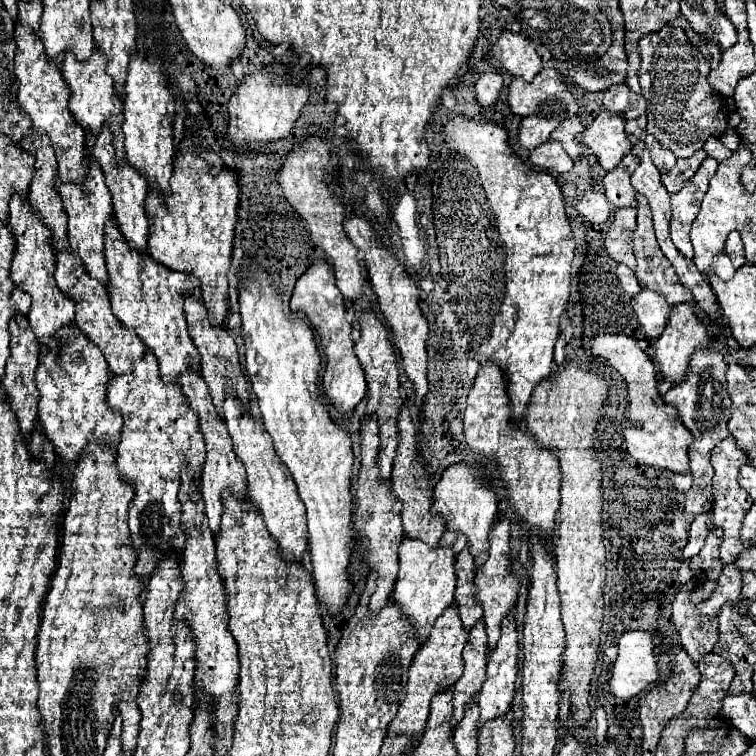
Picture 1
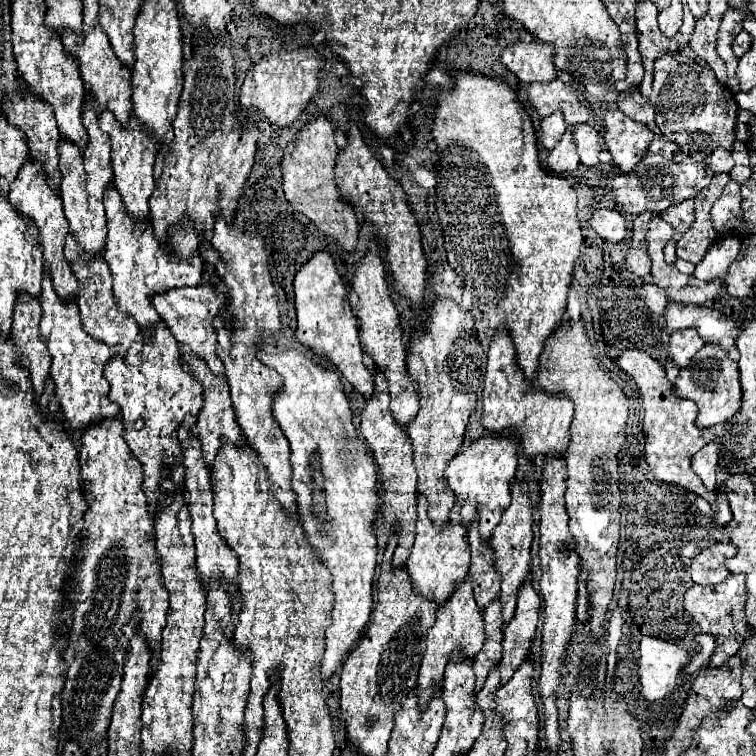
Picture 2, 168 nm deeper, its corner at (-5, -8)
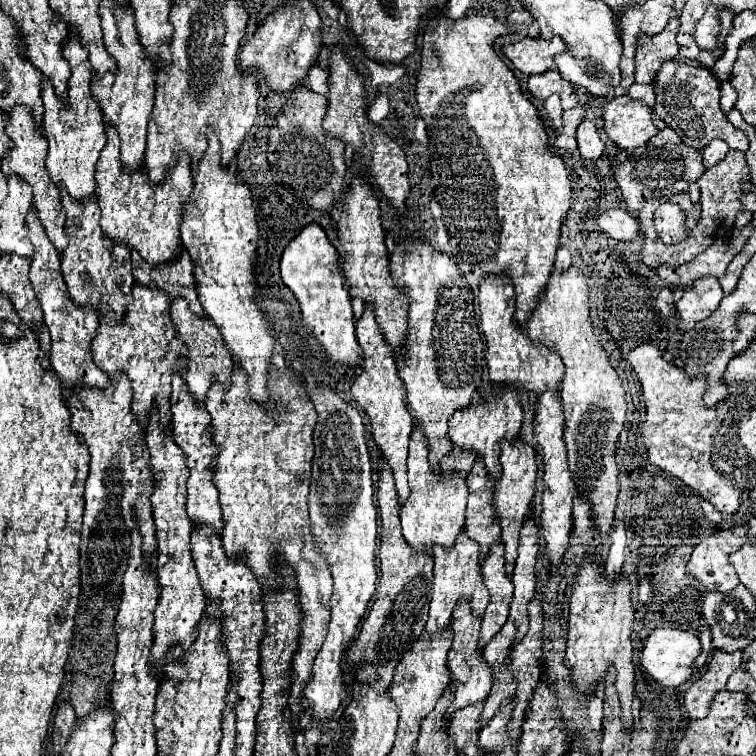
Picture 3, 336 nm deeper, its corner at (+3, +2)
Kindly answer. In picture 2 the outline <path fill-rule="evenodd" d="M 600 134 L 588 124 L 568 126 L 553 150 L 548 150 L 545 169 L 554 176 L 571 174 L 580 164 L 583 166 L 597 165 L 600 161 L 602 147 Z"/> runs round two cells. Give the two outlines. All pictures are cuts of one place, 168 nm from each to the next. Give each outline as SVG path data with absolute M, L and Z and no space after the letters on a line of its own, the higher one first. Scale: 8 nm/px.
M575 124L572 125L572 138L580 157L580 164L589 167L597 165L602 153L598 131L588 124Z
M568 126L555 148L547 153L544 167L554 176L571 174L580 166L580 157L572 138L572 126Z

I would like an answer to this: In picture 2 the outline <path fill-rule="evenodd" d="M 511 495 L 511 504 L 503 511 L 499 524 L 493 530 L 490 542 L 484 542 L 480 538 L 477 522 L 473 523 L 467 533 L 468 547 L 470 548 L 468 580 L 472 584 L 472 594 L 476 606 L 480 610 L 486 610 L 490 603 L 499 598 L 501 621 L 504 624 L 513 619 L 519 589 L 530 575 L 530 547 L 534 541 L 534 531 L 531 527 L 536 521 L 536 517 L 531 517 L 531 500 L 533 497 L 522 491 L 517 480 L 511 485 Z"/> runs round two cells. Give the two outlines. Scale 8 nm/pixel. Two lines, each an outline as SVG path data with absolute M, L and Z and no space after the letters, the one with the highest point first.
M515 480L511 485L511 504L503 511L499 524L493 530L490 544L492 547L492 567L496 574L500 576L500 610L501 621L507 624L513 619L516 611L517 598L520 587L525 584L530 575L531 554L530 547L534 536L532 524L536 517L531 517L531 497L530 494L522 491L519 481Z
M474 522L467 533L468 547L470 548L470 566L468 580L472 584L472 594L476 606L480 610L486 610L490 603L494 602L500 596L500 576L492 567L492 547L490 542L484 542L478 531L477 522Z

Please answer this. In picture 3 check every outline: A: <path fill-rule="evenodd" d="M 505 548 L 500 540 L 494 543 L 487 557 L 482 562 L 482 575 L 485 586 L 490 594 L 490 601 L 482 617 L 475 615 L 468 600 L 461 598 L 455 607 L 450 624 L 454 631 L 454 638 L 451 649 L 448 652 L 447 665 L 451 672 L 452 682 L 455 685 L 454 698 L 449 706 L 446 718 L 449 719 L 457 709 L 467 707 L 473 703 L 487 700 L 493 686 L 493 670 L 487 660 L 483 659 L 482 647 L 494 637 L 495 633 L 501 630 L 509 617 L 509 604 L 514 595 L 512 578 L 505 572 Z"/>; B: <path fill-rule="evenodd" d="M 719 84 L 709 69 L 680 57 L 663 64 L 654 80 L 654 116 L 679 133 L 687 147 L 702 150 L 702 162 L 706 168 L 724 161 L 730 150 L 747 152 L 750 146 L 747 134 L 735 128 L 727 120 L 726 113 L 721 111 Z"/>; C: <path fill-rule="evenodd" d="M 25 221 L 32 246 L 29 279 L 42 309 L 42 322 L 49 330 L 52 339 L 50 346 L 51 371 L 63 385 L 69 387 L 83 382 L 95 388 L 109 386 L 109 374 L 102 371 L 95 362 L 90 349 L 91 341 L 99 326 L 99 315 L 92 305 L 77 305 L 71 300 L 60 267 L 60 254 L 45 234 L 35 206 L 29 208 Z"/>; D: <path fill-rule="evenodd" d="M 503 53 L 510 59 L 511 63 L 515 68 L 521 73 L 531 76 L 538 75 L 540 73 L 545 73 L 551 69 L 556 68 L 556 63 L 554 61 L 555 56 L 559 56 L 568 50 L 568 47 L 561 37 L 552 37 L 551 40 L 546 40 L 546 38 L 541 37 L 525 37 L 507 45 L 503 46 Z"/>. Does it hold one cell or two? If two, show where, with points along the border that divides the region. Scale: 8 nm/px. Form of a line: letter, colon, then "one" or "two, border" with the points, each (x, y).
A: two, border (482, 617), (478, 640), (481, 648)
B: two, border (730, 149), (719, 138), (714, 138), (702, 150)
C: one
D: one

